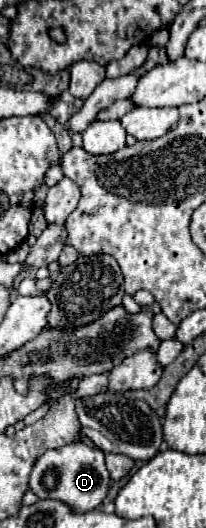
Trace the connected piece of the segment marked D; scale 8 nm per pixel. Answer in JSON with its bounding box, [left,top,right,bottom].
[30,442,110,512]

